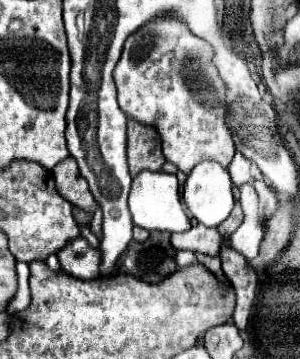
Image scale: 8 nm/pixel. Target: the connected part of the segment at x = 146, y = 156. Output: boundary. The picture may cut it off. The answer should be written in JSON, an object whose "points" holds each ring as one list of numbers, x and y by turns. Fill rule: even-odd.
{"points":[[133,119,127,121,127,157,129,157,129,171,131,177,137,173,149,169,159,171,165,163,165,157,161,153,161,141,159,133,143,123,137,123]]}

